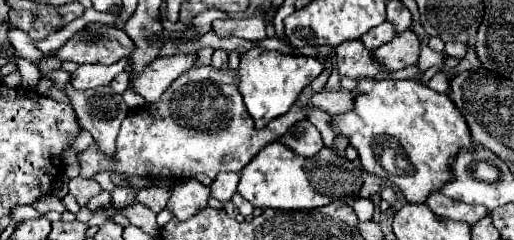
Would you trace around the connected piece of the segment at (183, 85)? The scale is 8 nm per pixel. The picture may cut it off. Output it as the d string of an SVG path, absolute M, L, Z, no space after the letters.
M201 66L201 68L191 68L183 72L183 76L179 76L179 80L175 80L171 88L167 88L167 92L163 92L159 102L143 106L137 112L131 112L123 120L119 136L117 136L117 152L113 158L103 156L103 152L99 152L99 146L95 146L95 142L87 150L77 154L81 164L81 176L93 178L97 172L111 172L113 176L121 180L123 176L183 180L183 178L193 178L199 172L207 174L209 178L215 178L219 172L239 172L261 148L265 148L269 142L275 142L279 136L283 136L287 128L291 128L295 122L307 118L307 108L301 110L293 106L291 112L271 120L267 128L257 130L253 126L253 120L247 108L243 106L243 98L239 90L233 90L233 86L239 84L239 78L233 78L233 76L237 76L237 70L217 70L213 66Z

